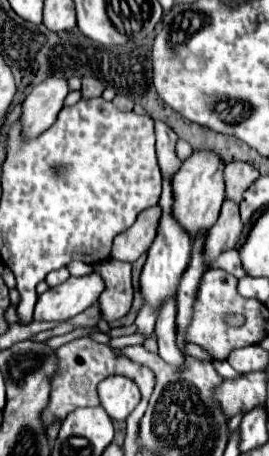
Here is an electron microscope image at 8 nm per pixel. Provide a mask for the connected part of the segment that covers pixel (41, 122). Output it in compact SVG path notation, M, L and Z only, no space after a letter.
M51 75L43 83L35 85L33 91L27 95L27 99L23 101L23 115L21 115L23 135L33 139L41 131L49 129L57 119L57 113L61 111L67 93L69 85L67 79L63 77Z

